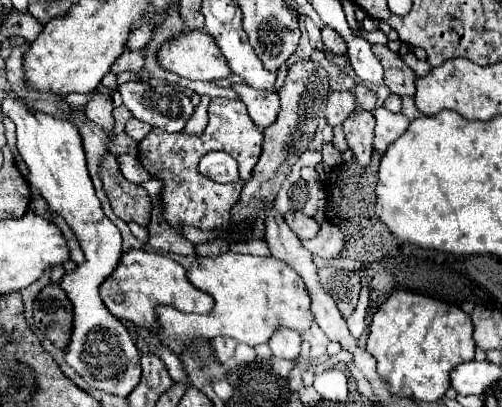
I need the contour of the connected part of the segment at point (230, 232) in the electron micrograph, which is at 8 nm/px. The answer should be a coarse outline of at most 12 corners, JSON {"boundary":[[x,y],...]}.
{"boundary":[[319,63],[287,71],[279,117],[217,239],[197,257],[265,235],[265,209],[313,141],[329,95]]}

